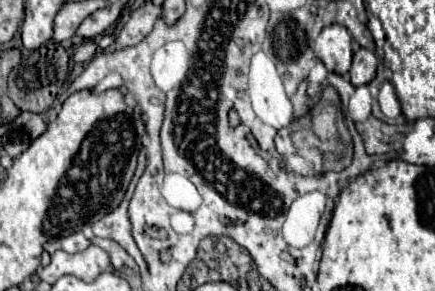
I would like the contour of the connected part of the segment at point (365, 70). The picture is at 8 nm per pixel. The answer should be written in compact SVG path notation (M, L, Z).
M359 49L355 55L353 55L353 67L349 71L349 79L355 87L361 87L361 85L367 85L373 77L375 77L375 71L377 71L377 57L373 51L369 49Z

